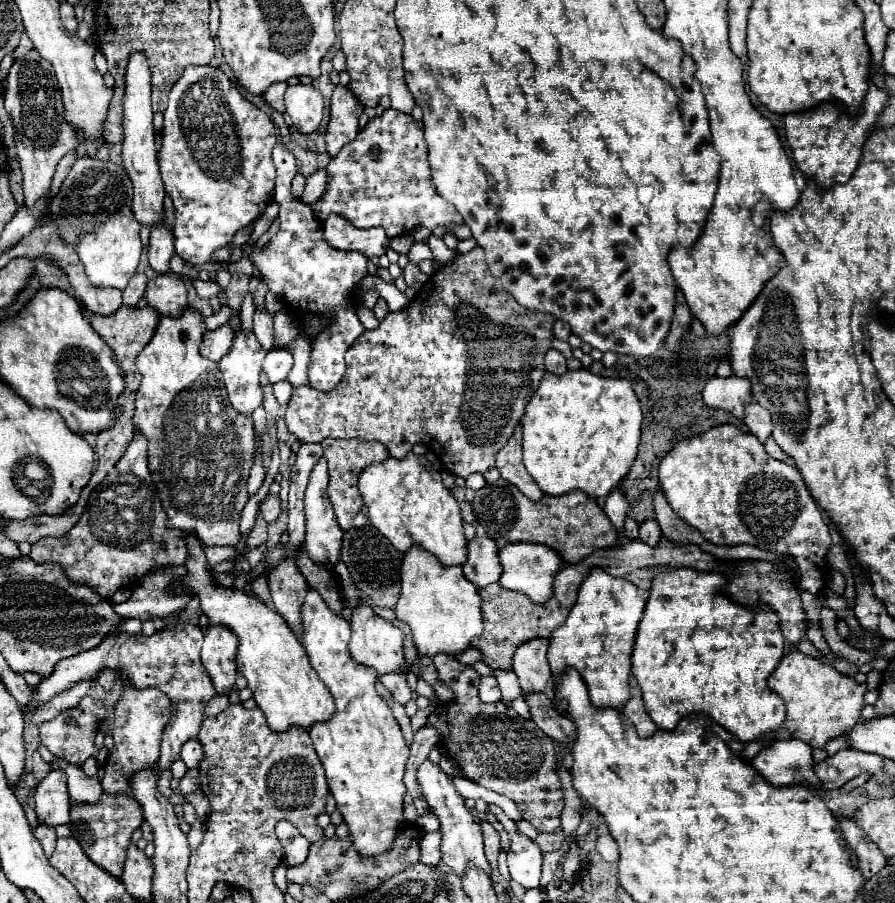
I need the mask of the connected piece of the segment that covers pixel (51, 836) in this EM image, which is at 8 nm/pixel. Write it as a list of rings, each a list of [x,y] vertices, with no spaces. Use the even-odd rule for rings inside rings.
[[[41,825],[41,827],[37,827],[37,829],[35,829],[35,837],[41,841],[45,855],[47,855],[47,857],[51,857],[51,855],[53,855],[53,851],[55,851],[55,841],[57,841],[55,831],[53,831],[51,827]]]

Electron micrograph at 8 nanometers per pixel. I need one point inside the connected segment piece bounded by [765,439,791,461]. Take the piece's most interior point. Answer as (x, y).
(771, 447)

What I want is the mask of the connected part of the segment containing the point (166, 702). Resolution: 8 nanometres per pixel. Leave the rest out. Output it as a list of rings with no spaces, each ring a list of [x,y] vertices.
[[[131,681],[123,683],[123,695],[113,707],[113,749],[111,755],[103,767],[103,791],[107,793],[131,793],[127,785],[127,777],[139,769],[153,767],[159,759],[159,743],[163,729],[171,715],[171,699],[161,693],[157,687],[145,687],[137,689]]]

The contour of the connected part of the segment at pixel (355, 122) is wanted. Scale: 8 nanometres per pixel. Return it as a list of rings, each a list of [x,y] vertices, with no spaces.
[[[337,85],[331,97],[331,117],[325,131],[327,151],[335,157],[343,145],[347,145],[359,131],[359,115],[363,113],[363,105],[355,99],[347,87]]]

